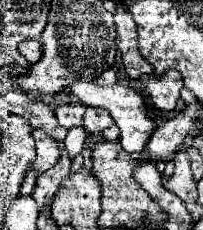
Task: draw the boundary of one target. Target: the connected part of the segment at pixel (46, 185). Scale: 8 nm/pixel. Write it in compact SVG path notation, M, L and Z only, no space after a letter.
M63 151L61 157L57 159L57 163L49 171L45 171L37 177L37 185L35 185L35 191L31 197L37 201L39 207L45 207L53 201L55 193L59 191L61 181L69 175L69 167L71 167L71 161L67 157L67 151Z

